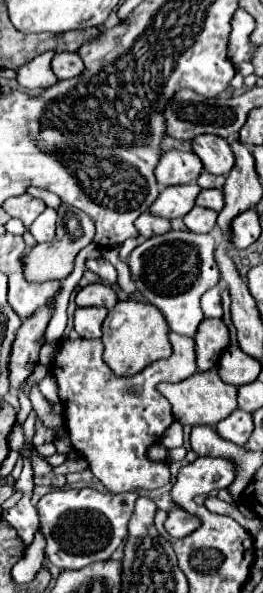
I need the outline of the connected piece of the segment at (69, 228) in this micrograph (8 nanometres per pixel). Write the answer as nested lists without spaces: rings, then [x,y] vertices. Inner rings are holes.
[[[60,205],[58,207],[58,223],[56,223],[56,235],[48,243],[36,243],[30,251],[24,253],[24,277],[30,283],[44,283],[44,281],[64,281],[72,269],[74,259],[80,249],[84,249],[94,239],[94,223],[84,211],[72,207],[72,205]]]

